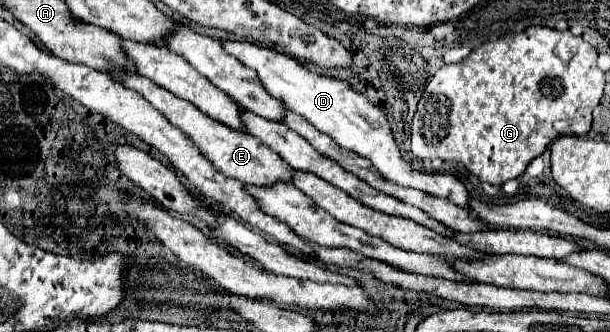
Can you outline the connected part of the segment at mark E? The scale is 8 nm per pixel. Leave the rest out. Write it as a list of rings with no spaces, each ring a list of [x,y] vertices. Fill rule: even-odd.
[[[122,70],[114,72],[116,78],[122,80],[128,88],[140,92],[156,110],[166,114],[166,118],[180,128],[186,136],[194,140],[194,144],[204,152],[204,156],[226,176],[242,180],[252,186],[272,186],[276,182],[292,182],[292,166],[284,162],[276,152],[272,152],[260,138],[254,138],[252,134],[236,134],[236,130],[228,130],[228,126],[220,126],[220,122],[212,122],[212,118],[204,118],[200,110],[194,110],[194,106],[188,106],[188,102],[176,98],[174,94],[168,94],[168,90],[160,90],[154,82],[148,82],[148,78],[138,74],[124,74]]]

